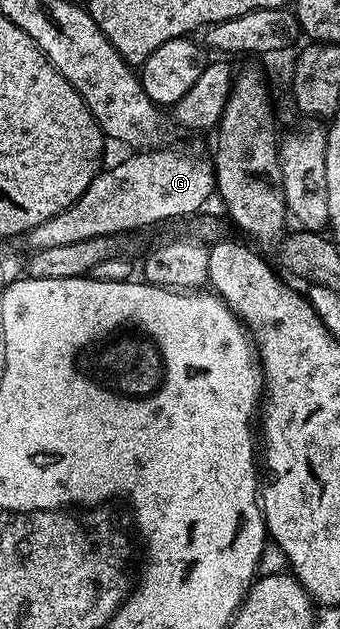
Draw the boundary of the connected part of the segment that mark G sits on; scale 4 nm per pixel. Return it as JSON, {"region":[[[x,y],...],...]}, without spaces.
{"region":[[[163,148],[136,152],[139,153],[136,157],[127,157],[120,165],[115,165],[112,169],[104,168],[96,173],[77,203],[65,207],[65,211],[53,215],[53,219],[45,219],[45,223],[37,223],[37,227],[28,231],[25,235],[28,250],[65,247],[65,243],[81,243],[81,239],[128,235],[133,229],[143,229],[146,225],[159,225],[162,221],[175,221],[178,217],[194,218],[200,212],[198,209],[216,192],[212,158],[202,157],[195,149]]]}

